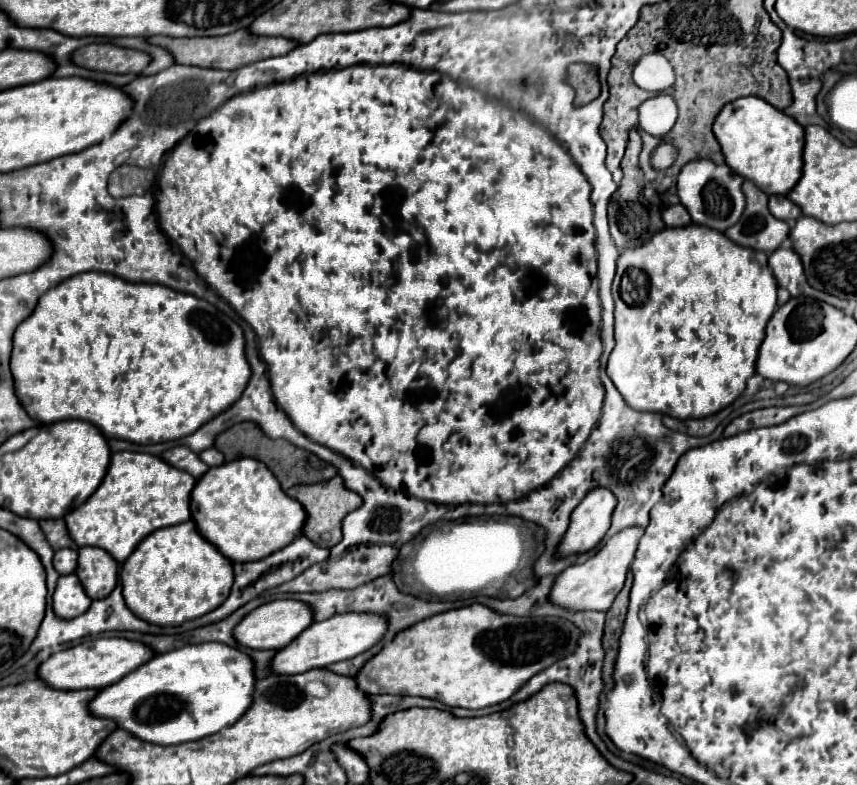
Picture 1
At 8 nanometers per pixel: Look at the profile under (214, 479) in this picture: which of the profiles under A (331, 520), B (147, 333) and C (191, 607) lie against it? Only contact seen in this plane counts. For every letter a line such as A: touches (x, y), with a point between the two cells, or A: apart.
A: touches (302, 508)
B: apart
C: touches (211, 542)

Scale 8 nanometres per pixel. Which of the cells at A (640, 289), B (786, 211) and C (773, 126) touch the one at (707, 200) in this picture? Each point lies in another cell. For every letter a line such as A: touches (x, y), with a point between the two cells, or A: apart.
A: touches (707, 227)
B: apart
C: touches (735, 171)

